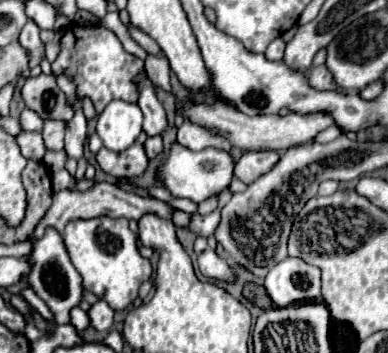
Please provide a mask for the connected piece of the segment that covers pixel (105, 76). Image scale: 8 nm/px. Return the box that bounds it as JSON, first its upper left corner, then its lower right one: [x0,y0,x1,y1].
[52,24,144,114]

